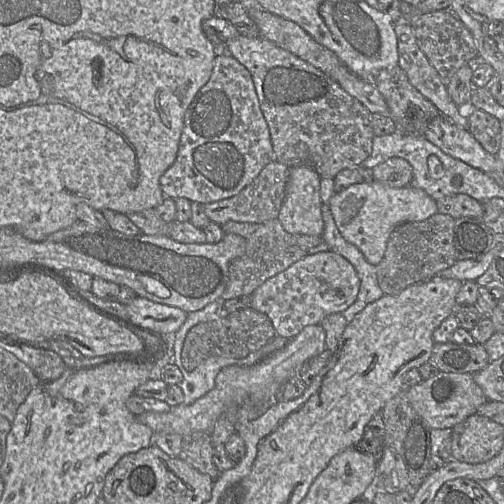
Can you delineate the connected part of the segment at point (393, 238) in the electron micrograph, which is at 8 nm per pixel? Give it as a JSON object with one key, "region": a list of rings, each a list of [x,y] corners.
{"region":[[[436,213],[424,221],[407,222],[391,233],[382,261],[377,265],[377,279],[384,295],[398,294],[407,287],[431,279],[457,261],[454,245],[455,220]]]}

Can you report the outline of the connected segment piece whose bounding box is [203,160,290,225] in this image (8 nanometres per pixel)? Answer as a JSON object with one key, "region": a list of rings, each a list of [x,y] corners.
{"region":[[[277,160],[267,164],[258,176],[237,195],[203,205],[209,220],[222,225],[228,221],[261,224],[278,218],[282,202],[285,198],[290,168]]]}

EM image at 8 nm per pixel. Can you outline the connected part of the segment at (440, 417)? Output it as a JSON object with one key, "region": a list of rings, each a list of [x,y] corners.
{"region":[[[442,371],[407,389],[407,397],[413,409],[431,429],[453,428],[474,415],[484,403],[489,401],[475,383],[473,374]]]}

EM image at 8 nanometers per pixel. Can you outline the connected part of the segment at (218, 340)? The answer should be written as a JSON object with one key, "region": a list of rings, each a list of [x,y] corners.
{"region":[[[253,308],[229,313],[226,317],[202,322],[192,327],[183,343],[181,363],[189,371],[211,356],[242,359],[256,352],[276,336],[269,317]]]}

